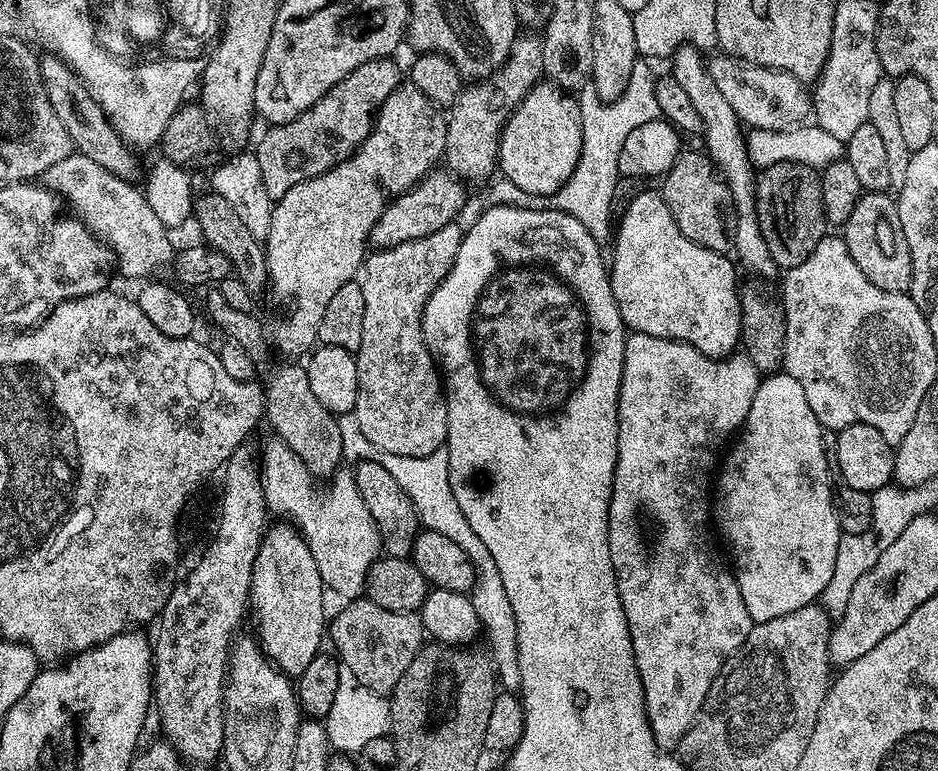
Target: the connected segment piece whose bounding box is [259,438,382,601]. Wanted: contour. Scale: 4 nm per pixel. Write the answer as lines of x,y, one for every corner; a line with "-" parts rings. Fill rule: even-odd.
279,438
271,439
265,442
264,448
262,444
262,451
259,453
260,479
264,481
269,513
276,518
287,518
300,529
305,542
310,546
310,554
314,554
314,562
318,562
318,574
322,574
322,582
329,593
337,592
344,596
345,601
363,597
368,583
368,571
375,560
380,559
382,545
380,531
370,514
370,506
366,506
362,494
358,492
355,471
348,466
337,468
336,473
327,481
328,489
323,492
316,485
319,484
317,477
310,470
306,470
302,458
298,458
298,454
294,454
294,450
286,446
286,442

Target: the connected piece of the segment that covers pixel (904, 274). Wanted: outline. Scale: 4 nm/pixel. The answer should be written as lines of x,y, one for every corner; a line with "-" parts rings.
864,192
854,214
842,226
842,235
850,258
858,262
858,270
887,292
907,293
912,287
912,259
910,246
906,246
904,231
898,218
896,201
888,192

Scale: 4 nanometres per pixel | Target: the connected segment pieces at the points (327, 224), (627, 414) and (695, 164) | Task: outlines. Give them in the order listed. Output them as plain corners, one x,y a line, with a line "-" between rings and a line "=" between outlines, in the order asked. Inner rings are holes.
411,82
401,83
394,94
390,94
390,98
382,102
371,134
353,156
314,178
303,180
298,186
286,190
281,200
275,201
269,236
262,243
268,267
268,288
272,292
273,302
282,312
276,325
273,328
271,325
270,328
271,343
275,351
277,348
284,355
281,357
300,358
296,356
303,357
317,347
318,326
322,326
322,314
326,314
326,306
330,303
330,298
334,298
338,283
336,264
348,264
356,259
359,261
365,255
374,222
378,222
382,210
386,210
393,198
408,192
437,167
444,155
447,133
445,113
=
632,332
624,337
624,361
622,362
622,386
618,398
618,458
612,483
612,497
608,507
608,541
610,542
610,558
614,562
614,574
618,582
618,594
622,598
622,606
626,610
626,622
630,630
630,638
634,646
634,662
638,666
638,674
644,687
644,705
648,721
652,727
654,738
665,750
672,750
679,745
686,730
696,720
702,710
702,702
718,674
718,670
736,652
752,629
750,614
746,614
746,602
742,602
742,590
738,586
733,569
716,553
712,545
710,528
710,489
714,484
714,469
721,455
720,447
729,443
728,436
735,437
744,427
744,419
750,414
750,402
754,402
754,394
758,390
762,374
743,354
733,354
723,358
702,354
694,346
684,344
681,340
654,338
650,334
=
681,151
680,157
670,166
670,170
662,177
662,195
674,222
678,222
678,230
690,238
690,242
698,242
698,246
706,246
715,252
725,254
733,251
732,239
736,225
736,211
730,190
726,186
715,164
703,151

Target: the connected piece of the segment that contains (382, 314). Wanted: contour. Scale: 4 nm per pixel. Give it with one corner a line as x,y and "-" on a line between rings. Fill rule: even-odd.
453,222
424,238
414,238
393,248
369,251
362,260
364,280
361,279
359,285
366,310
362,314
362,342
354,354
358,366
355,413
362,434
366,434
378,450
386,450
386,454
422,458
445,447
448,439
448,402
438,365
424,341
422,318
430,294
446,278
450,266
454,266
454,258
458,258
458,246
462,246
465,234
465,229
458,225

